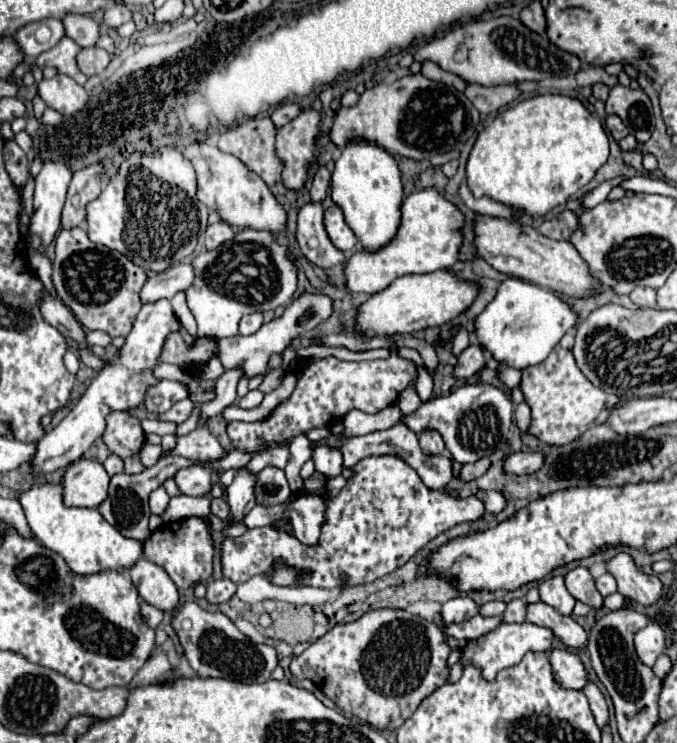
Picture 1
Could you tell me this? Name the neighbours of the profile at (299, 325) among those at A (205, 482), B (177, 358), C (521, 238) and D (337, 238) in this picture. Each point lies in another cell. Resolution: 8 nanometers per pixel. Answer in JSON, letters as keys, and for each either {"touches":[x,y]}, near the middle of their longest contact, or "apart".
{"A":"apart","B":{"touches":[218,347]},"C":"apart","D":"apart"}

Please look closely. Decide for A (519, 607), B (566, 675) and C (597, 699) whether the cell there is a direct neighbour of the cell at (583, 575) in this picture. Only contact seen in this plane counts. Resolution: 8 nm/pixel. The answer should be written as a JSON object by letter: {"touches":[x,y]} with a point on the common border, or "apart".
{"A":"apart","B":"apart","C":"apart"}

